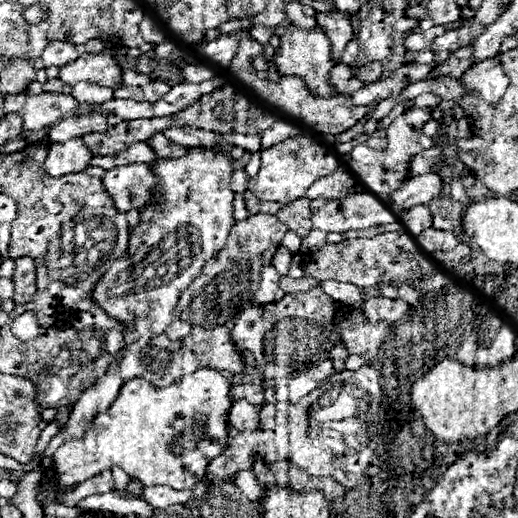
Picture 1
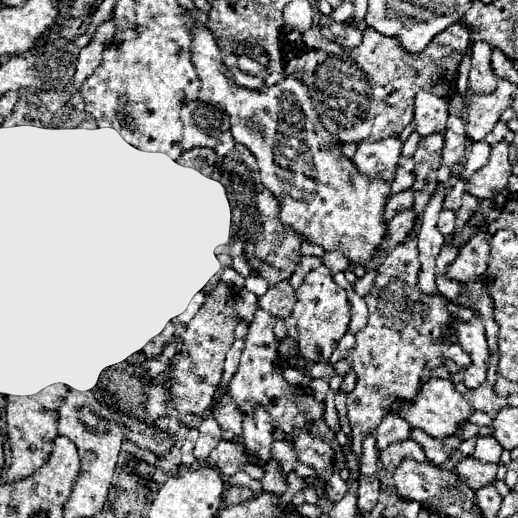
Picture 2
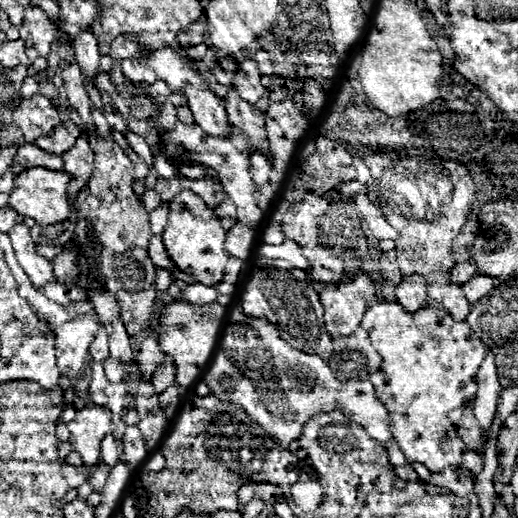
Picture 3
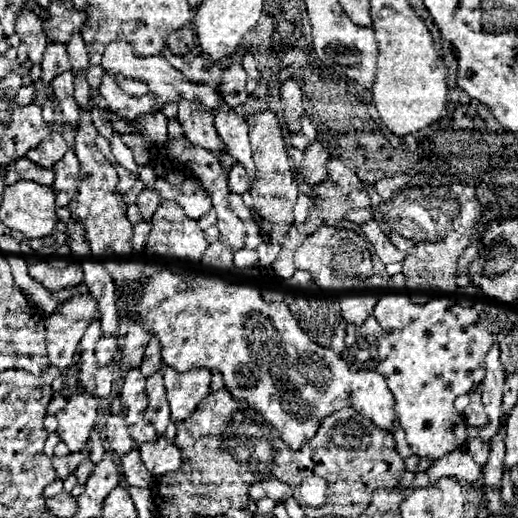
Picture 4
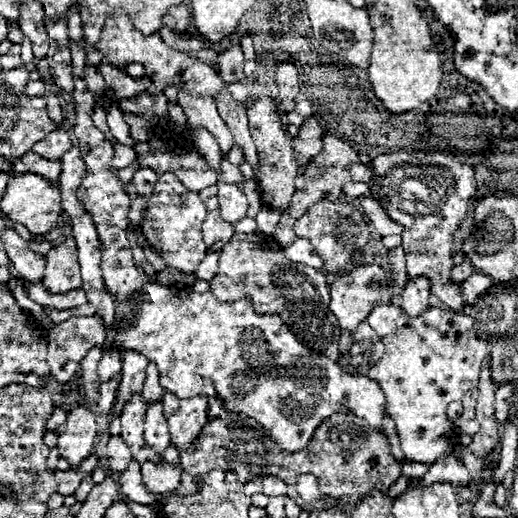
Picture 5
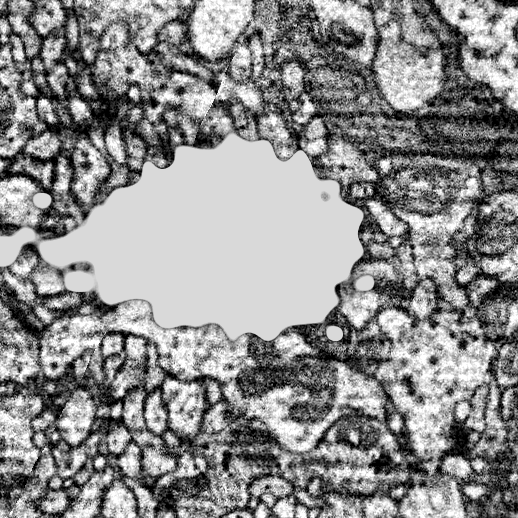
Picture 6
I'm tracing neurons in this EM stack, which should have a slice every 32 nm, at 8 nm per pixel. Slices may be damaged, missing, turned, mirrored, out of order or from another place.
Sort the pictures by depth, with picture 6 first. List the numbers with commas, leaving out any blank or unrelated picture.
6, 5, 4, 3, 2, 1

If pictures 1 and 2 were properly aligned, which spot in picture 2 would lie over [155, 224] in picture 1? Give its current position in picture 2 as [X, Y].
[330, 167]

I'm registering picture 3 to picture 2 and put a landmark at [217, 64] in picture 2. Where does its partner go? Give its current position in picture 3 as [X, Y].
[365, 419]

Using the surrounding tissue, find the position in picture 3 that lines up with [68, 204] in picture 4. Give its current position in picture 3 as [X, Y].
[80, 192]

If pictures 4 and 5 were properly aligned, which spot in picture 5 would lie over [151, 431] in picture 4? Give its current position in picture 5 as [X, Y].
[153, 449]

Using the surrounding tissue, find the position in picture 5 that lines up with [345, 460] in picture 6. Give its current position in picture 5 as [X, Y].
[337, 461]

